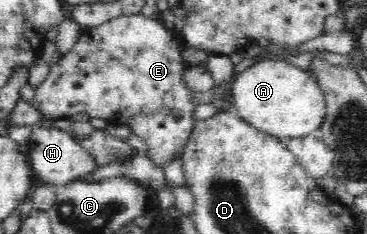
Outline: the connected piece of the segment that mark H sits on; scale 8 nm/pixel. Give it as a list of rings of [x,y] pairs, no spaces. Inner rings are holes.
[[[35,125],[26,143],[26,148],[31,167],[37,173],[37,177],[43,183],[51,183],[55,187],[81,179],[85,175],[93,175],[93,171],[97,171],[100,168],[96,157],[90,153],[89,149],[78,143],[73,135],[57,127],[39,129]]]

